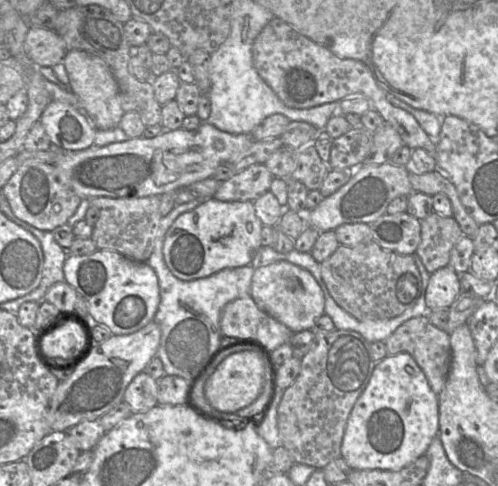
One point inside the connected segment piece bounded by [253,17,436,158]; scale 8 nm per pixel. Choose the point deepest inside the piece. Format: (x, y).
(303, 74)

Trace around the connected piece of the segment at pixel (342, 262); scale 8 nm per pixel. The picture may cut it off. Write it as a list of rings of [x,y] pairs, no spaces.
[[[373,239],[354,246],[339,245],[336,251],[320,263],[322,279],[335,302],[360,321],[387,320],[411,309],[420,296],[421,275],[412,255],[399,254],[381,248]]]

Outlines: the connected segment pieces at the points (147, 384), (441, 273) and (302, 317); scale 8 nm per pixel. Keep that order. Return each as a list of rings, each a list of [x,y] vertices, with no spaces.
[[[142,371],[127,386],[123,401],[130,406],[133,413],[144,412],[158,405],[157,394],[158,381]]]
[[[447,265],[430,275],[426,306],[428,310],[448,309],[461,292],[460,275]]]
[[[278,261],[255,268],[250,287],[250,296],[260,309],[284,324],[293,333],[311,330],[317,319],[324,314],[325,298],[316,279],[308,270],[287,261]]]

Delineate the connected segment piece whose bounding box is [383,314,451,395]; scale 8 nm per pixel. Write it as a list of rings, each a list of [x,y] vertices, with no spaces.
[[[425,314],[405,321],[383,342],[388,355],[409,353],[424,372],[434,393],[439,395],[445,385],[451,363],[450,334],[435,327]]]

